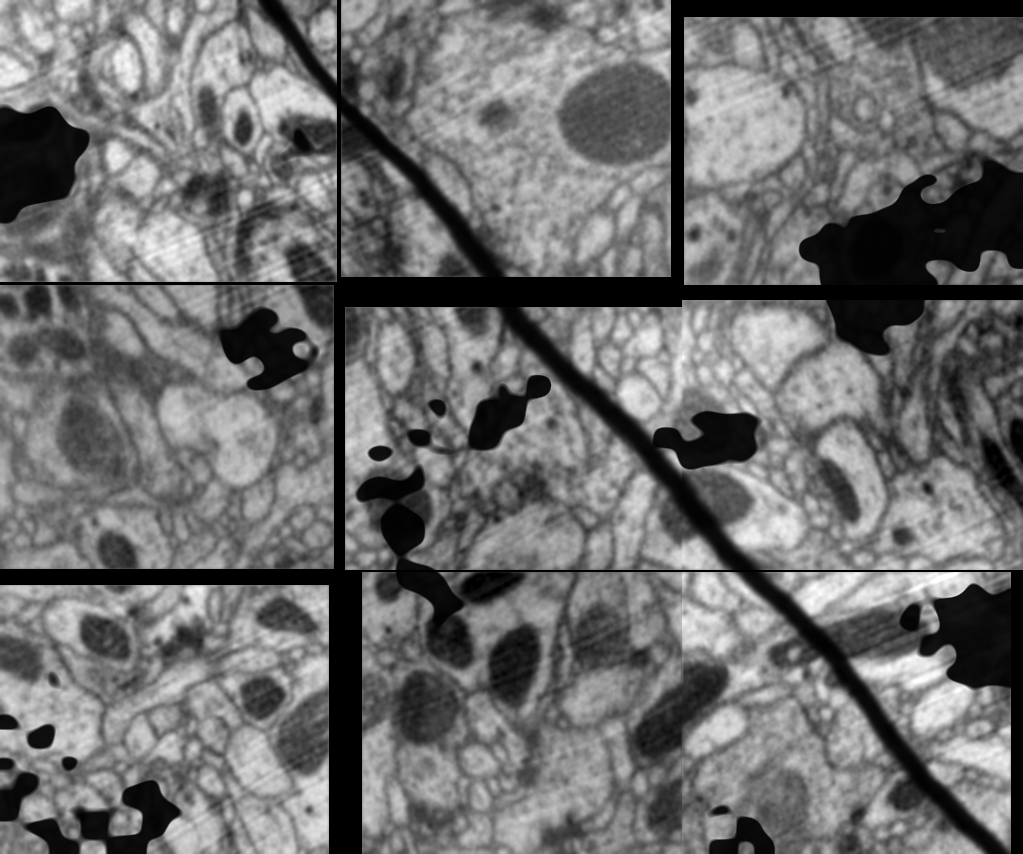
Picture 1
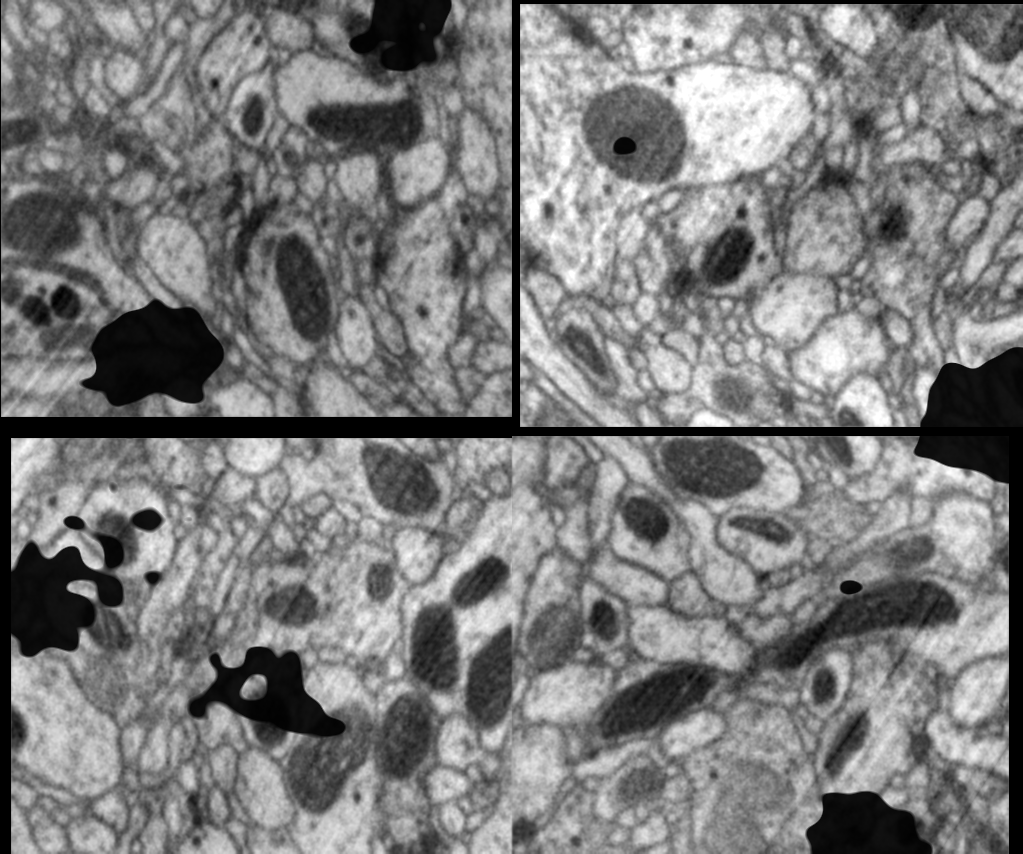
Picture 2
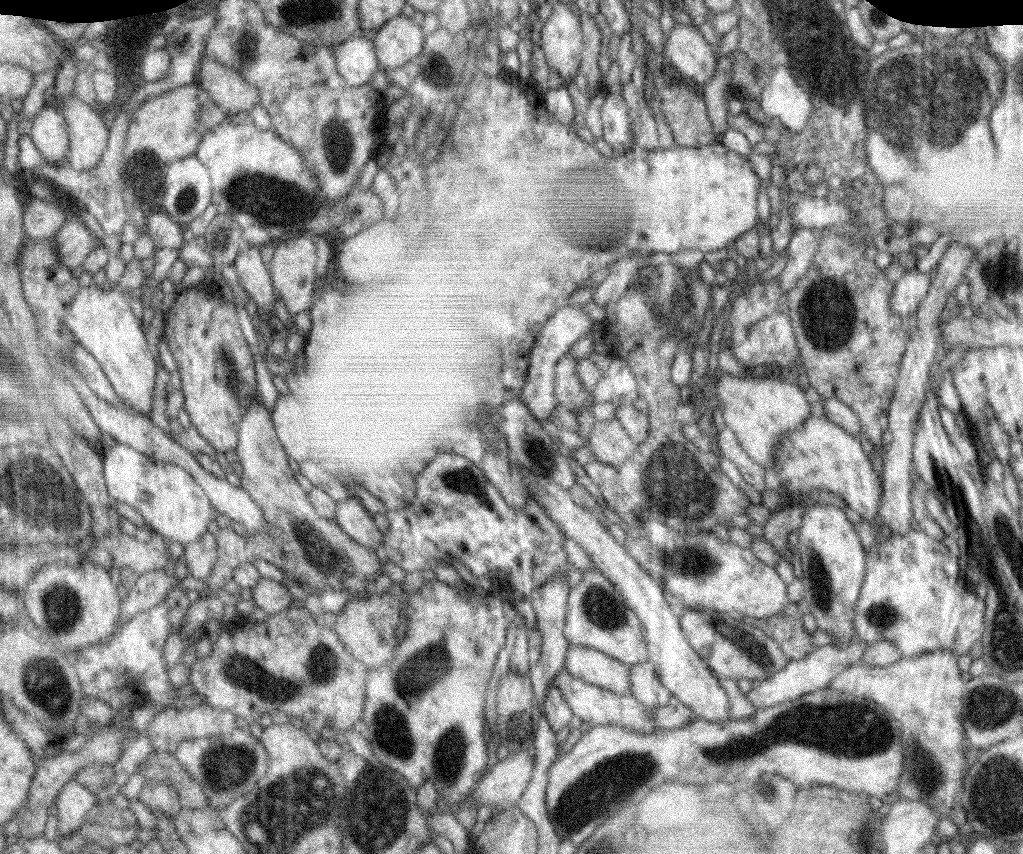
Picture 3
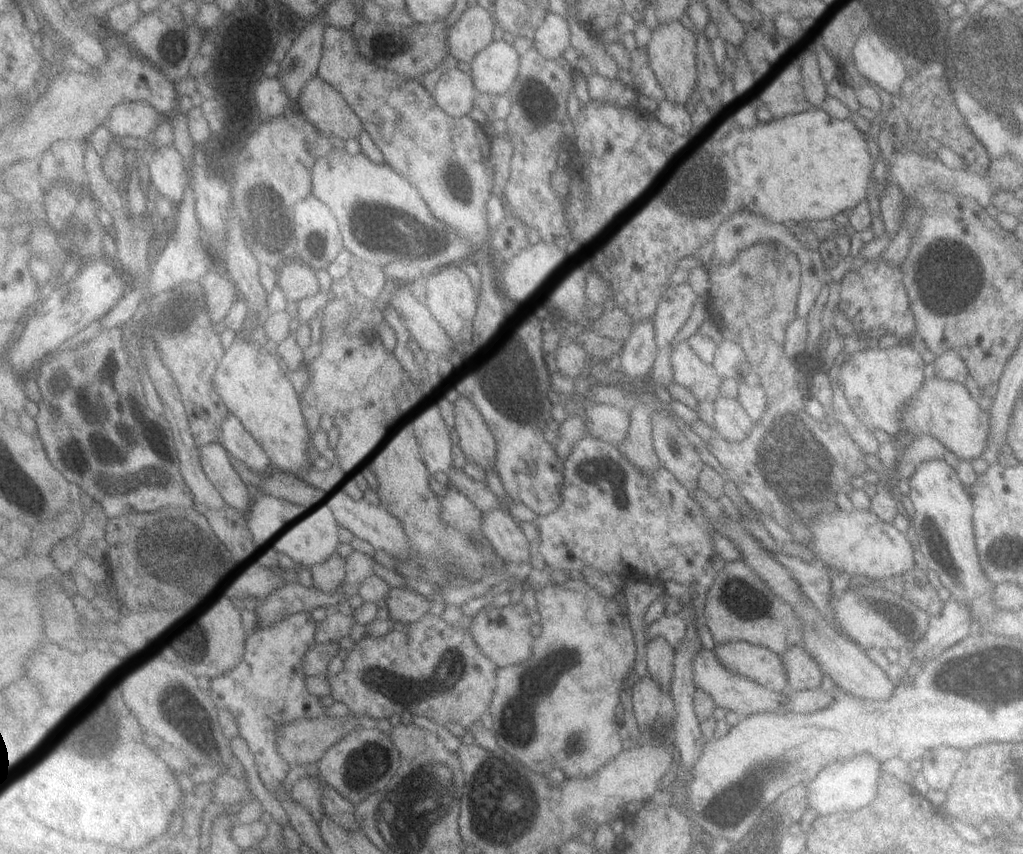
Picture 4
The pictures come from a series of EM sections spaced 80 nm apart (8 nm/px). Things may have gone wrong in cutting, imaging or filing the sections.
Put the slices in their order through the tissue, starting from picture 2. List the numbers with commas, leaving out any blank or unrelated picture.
2, 1, 3, 4

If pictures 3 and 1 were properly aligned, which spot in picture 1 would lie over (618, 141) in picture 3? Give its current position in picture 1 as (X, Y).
(657, 39)

